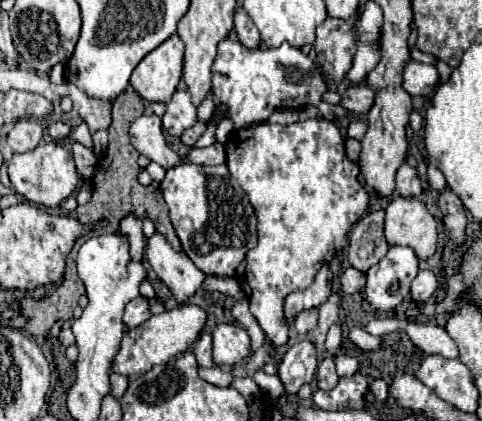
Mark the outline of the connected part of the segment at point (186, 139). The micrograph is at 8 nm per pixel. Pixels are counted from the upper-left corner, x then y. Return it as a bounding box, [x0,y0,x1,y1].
[181,122,207,148]

